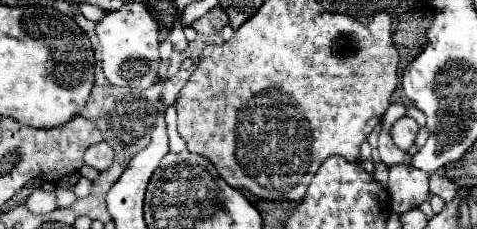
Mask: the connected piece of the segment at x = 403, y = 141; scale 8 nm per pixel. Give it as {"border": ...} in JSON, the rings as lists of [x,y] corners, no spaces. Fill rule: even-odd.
{"border":[[[405,117],[405,119],[399,119],[393,127],[391,127],[391,137],[393,137],[393,143],[399,147],[399,149],[409,149],[413,143],[415,143],[415,135],[417,135],[419,127],[413,119]]]}

